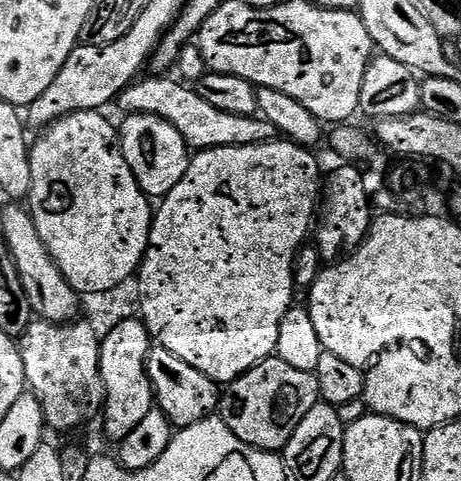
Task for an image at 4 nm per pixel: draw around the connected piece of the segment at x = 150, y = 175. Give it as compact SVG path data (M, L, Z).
M129 114L123 120L124 127L121 125L118 133L124 158L130 164L142 192L149 199L163 200L186 176L190 148L178 128L158 116Z

